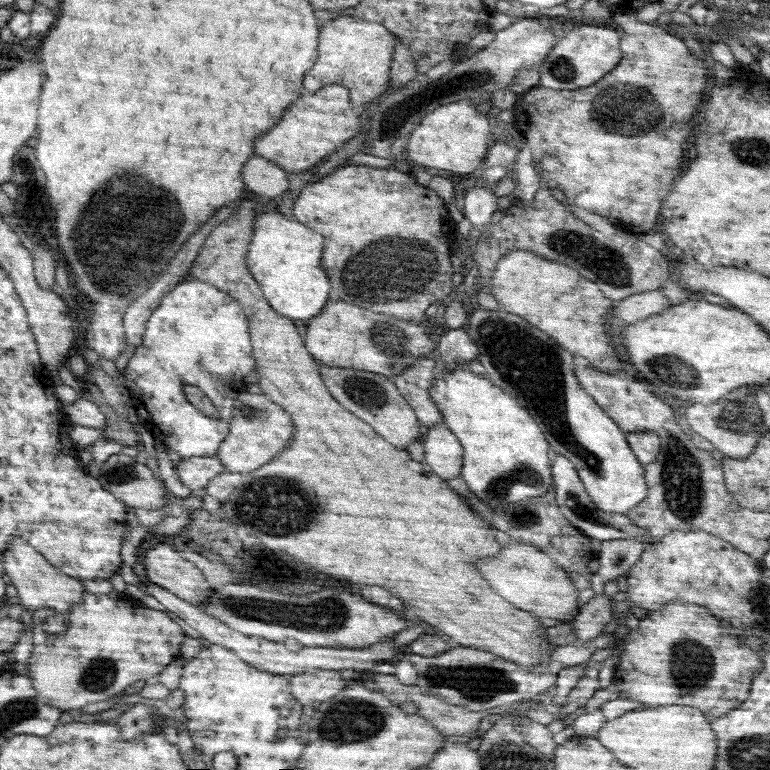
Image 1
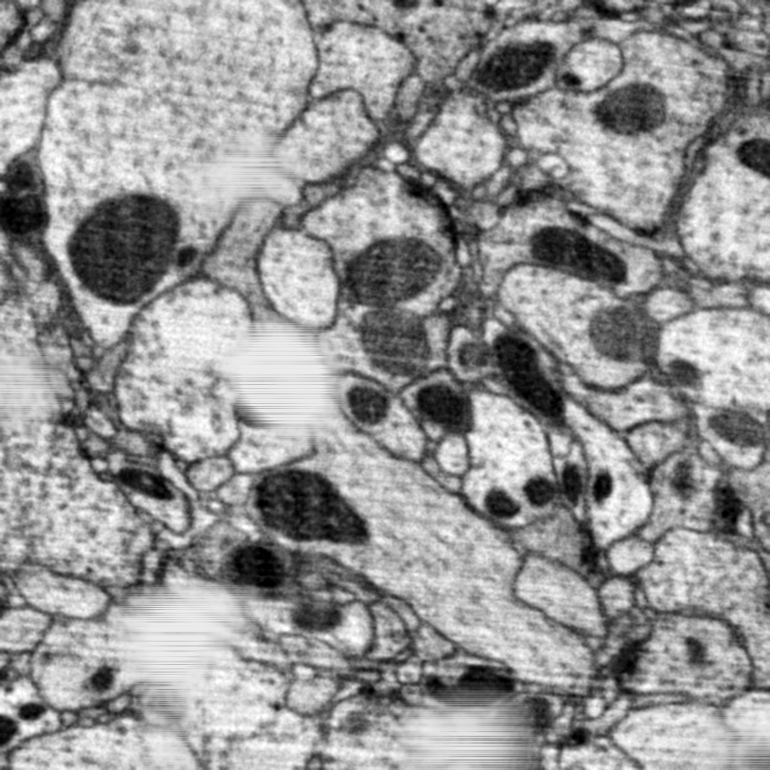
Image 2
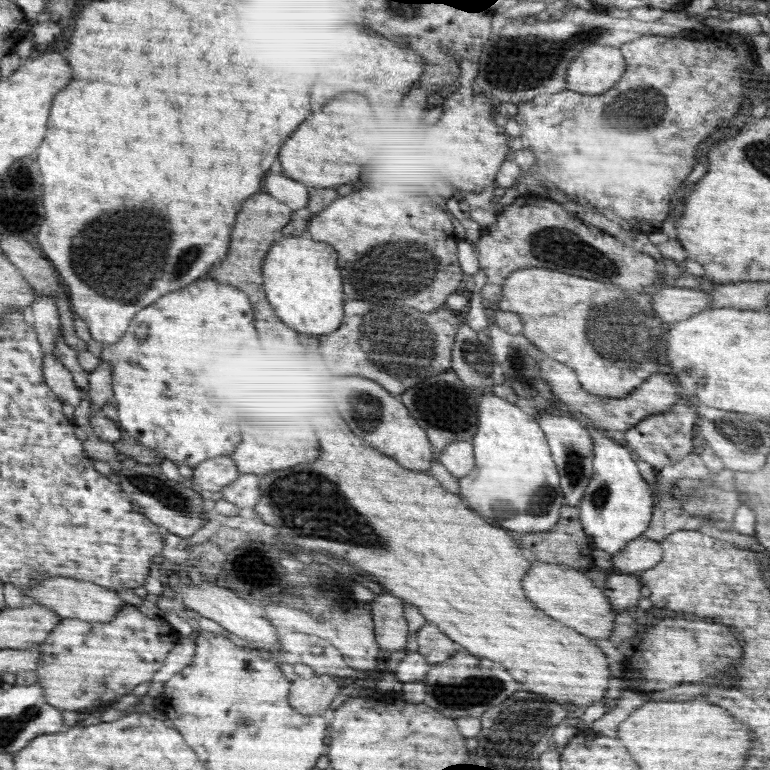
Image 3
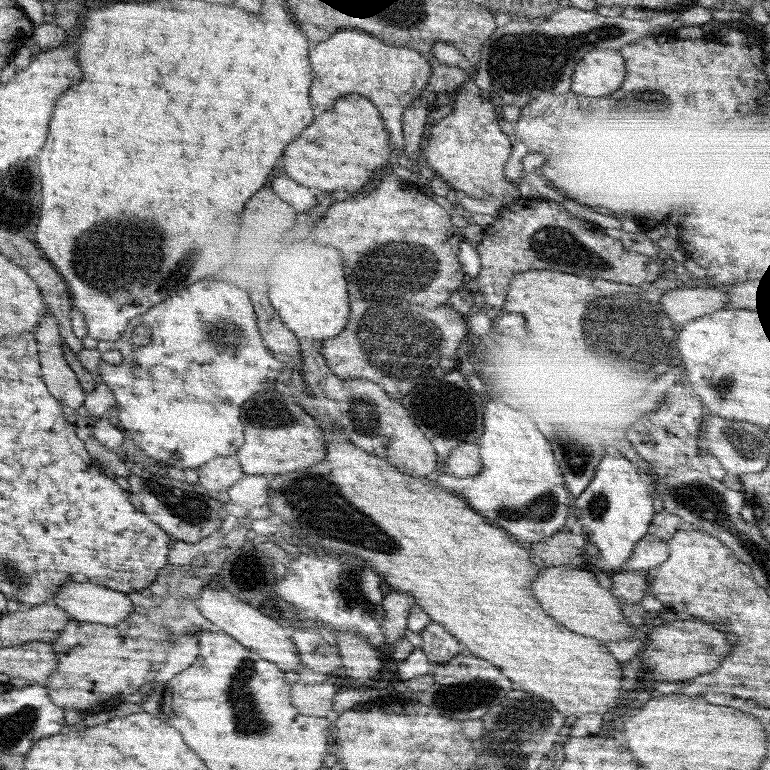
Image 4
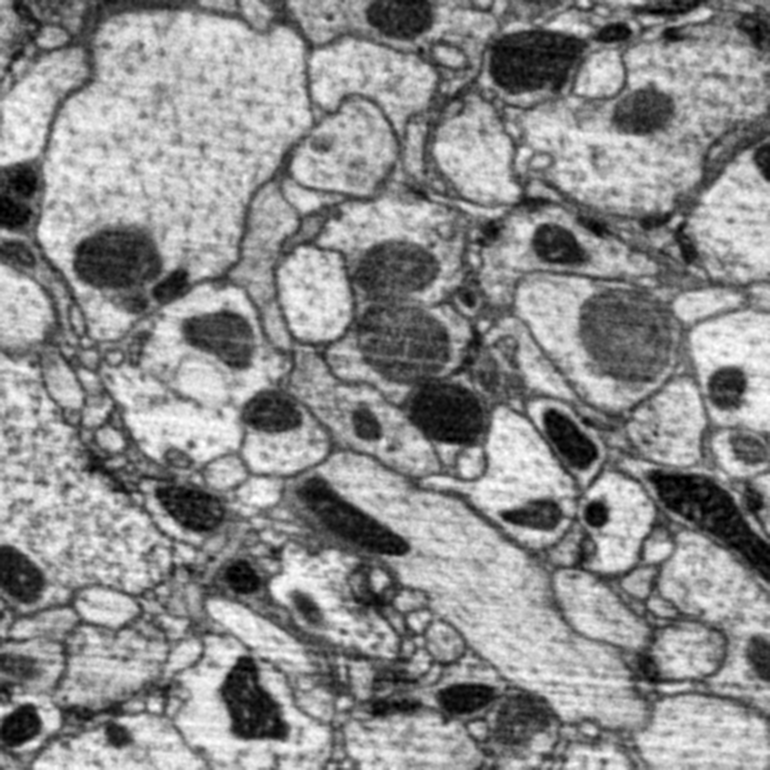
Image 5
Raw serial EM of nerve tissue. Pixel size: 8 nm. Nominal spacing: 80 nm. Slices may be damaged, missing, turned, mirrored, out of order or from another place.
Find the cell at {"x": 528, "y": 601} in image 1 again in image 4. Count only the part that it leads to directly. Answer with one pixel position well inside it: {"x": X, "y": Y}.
{"x": 572, "y": 597}

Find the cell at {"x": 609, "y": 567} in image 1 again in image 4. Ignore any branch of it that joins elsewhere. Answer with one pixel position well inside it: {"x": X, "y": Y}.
{"x": 650, "y": 552}

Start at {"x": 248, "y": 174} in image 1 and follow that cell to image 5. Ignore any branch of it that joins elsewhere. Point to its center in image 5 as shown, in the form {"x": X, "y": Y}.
{"x": 307, "y": 201}

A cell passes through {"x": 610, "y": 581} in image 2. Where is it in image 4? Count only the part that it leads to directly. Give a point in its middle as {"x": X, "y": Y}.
{"x": 628, "y": 587}

